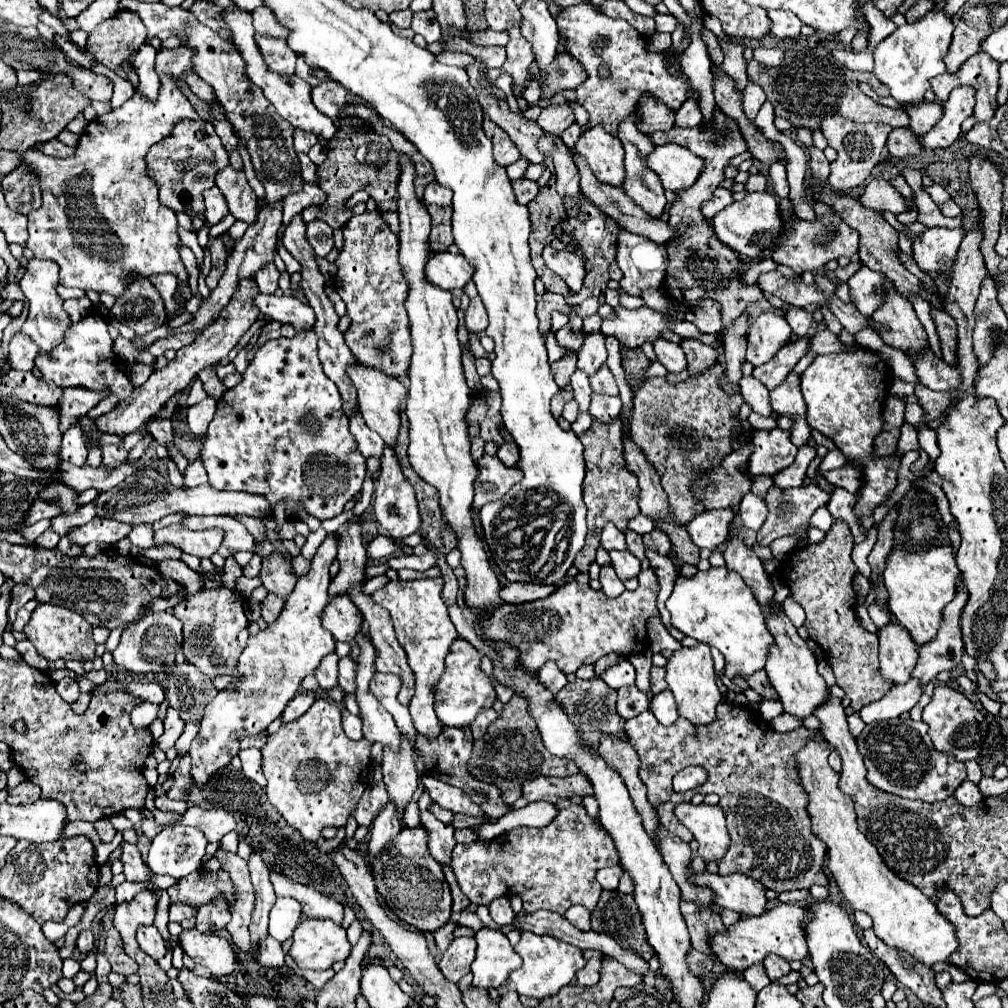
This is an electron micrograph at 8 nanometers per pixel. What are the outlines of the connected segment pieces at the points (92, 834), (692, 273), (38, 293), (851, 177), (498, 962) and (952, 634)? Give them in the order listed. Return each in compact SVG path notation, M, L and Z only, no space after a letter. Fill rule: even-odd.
M74 821L74 823L68 823L66 829L62 831L60 839L70 839L70 837L76 837L76 835L86 835L94 845L100 843L100 837L98 837L98 833L94 831L92 823L86 823L86 821Z
M716 115L716 129L728 129L724 131L724 137L718 141L718 145L714 145L711 141L712 131L700 132L697 128L677 128L672 127L668 131L656 131L650 133L650 141L654 145L664 145L664 143L678 143L686 149L690 149L692 153L696 153L698 157L702 157L706 161L706 167L702 169L702 175L698 177L698 183L694 183L694 187L688 187L686 191L678 191L676 199L670 203L670 213L672 217L668 219L668 223L672 227L676 227L678 235L682 235L682 239L674 239L670 241L668 247L668 271L666 271L666 279L664 279L664 291L666 297L670 297L672 301L676 301L678 305L684 307L694 307L700 299L710 297L714 301L718 301L722 305L722 321L724 325L732 325L734 319L738 319L742 313L748 315L750 323L752 319L756 319L762 311L778 311L780 315L786 315L786 311L772 307L758 285L738 285L738 273L736 269L744 267L738 261L738 255L724 247L724 243L720 243L708 223L708 219L704 219L700 215L700 205L702 201L710 199L714 189L718 187L718 183L724 179L724 167L728 163L730 157L746 151L746 143L743 140L742 133L738 131L736 121L726 115Z
M40 259L28 261L20 287L30 303L30 315L28 315L22 331L28 337L32 337L32 341L40 347L42 353L54 351L54 347L58 343L62 343L62 335L66 333L66 327L70 327L70 317L62 307L64 299L56 293L56 283L58 283L58 265L54 261L40 261Z
M828 115L820 129L828 145L838 151L838 159L830 163L828 185L840 193L848 193L852 187L858 187L868 179L872 169L882 161L882 149L892 131L886 123L850 123L850 119L842 119L840 115Z
M480 929L476 935L478 949L472 963L476 987L500 987L510 971L520 967L522 959L512 949L508 937L500 929Z
M958 575L958 591L954 599L942 611L942 623L938 635L918 647L918 663L912 671L912 677L920 681L920 687L930 683L940 671L952 671L962 657L962 631L960 631L960 615L966 605L968 591L962 583L962 575Z

